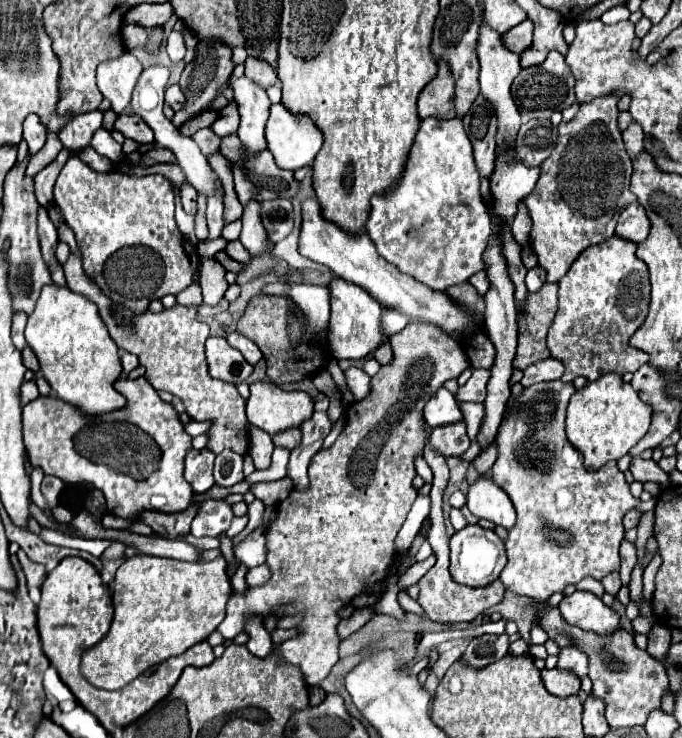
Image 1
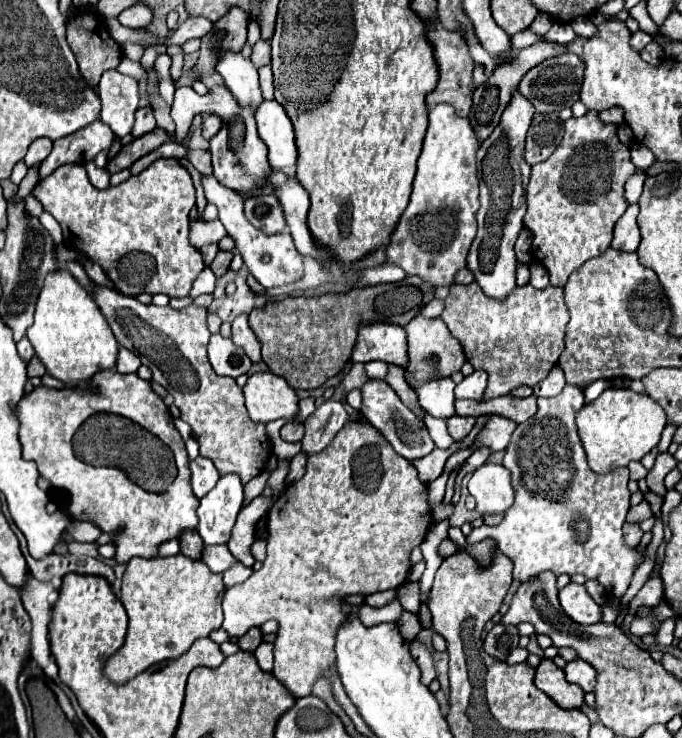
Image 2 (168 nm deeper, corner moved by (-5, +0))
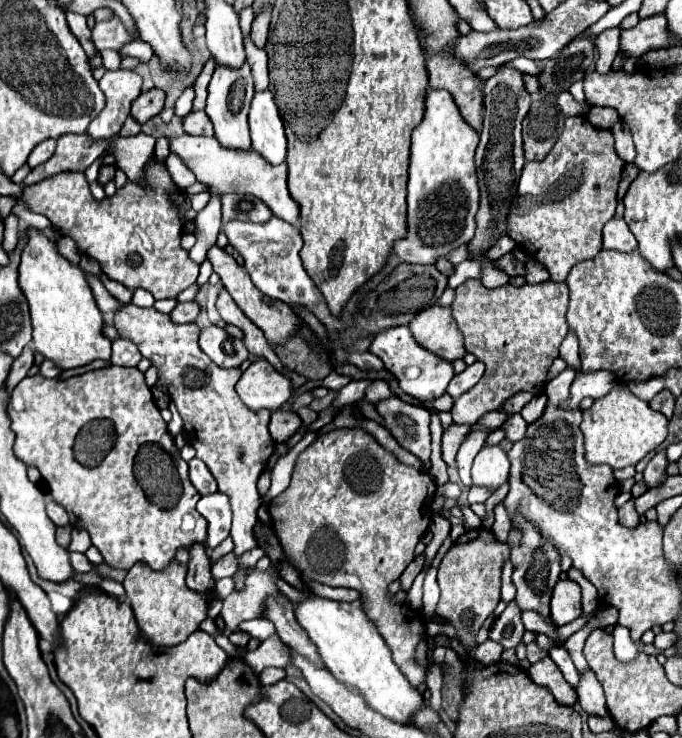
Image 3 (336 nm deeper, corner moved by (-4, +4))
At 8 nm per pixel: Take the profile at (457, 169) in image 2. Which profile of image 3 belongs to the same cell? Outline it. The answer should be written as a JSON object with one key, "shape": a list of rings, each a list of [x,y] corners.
{"shape":[[[426,89],[424,105],[424,119],[412,133],[408,237],[396,241],[394,251],[406,263],[434,265],[438,257],[444,257],[474,237],[474,217],[480,201],[474,151],[480,135],[462,121],[462,115],[446,89]]]}

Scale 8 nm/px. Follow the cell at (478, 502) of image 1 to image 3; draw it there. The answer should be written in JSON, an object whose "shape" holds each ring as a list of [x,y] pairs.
{"shape":[[[500,445],[482,447],[472,463],[474,485],[498,489],[508,479],[508,469],[510,469],[510,461]]]}

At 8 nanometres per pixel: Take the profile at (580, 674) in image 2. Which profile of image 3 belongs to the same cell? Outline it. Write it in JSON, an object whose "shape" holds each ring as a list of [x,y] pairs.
{"shape":[[[590,669],[586,673],[582,673],[582,679],[580,679],[580,685],[578,685],[576,693],[578,693],[580,707],[588,715],[608,717],[608,709],[606,709],[606,699],[604,699],[602,685],[598,685],[598,681],[594,681],[594,673],[590,673]]]}

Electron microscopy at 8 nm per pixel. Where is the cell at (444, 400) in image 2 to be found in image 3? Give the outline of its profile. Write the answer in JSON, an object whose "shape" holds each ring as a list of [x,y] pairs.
{"shape":[[[392,327],[392,329],[380,331],[374,337],[372,345],[370,345],[370,353],[378,355],[382,359],[382,363],[384,363],[384,367],[398,379],[400,387],[408,395],[412,395],[414,399],[420,399],[420,401],[436,399],[442,393],[446,393],[446,387],[454,377],[452,363],[444,361],[442,357],[438,357],[432,351],[418,345],[418,341],[412,337],[408,327]]]}

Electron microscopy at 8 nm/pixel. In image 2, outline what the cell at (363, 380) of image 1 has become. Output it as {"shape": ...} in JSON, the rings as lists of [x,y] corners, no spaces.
{"shape":[[[369,379],[361,387],[361,393],[363,393],[363,403],[361,403],[361,409],[359,409],[361,415],[365,415],[371,421],[371,425],[375,425],[385,435],[385,439],[393,445],[393,449],[397,453],[401,453],[409,461],[415,461],[415,459],[421,459],[421,457],[429,455],[435,449],[435,443],[431,441],[429,431],[423,427],[421,419],[415,417],[415,413],[411,413],[401,403],[401,399],[397,397],[397,393],[385,381]]]}

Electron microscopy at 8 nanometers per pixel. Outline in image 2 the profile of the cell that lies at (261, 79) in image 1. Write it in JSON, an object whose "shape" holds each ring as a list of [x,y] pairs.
{"shape":[[[257,41],[257,45],[253,47],[253,55],[251,55],[251,61],[253,65],[259,69],[259,67],[265,67],[265,65],[271,65],[271,45],[267,45],[267,41]]]}

